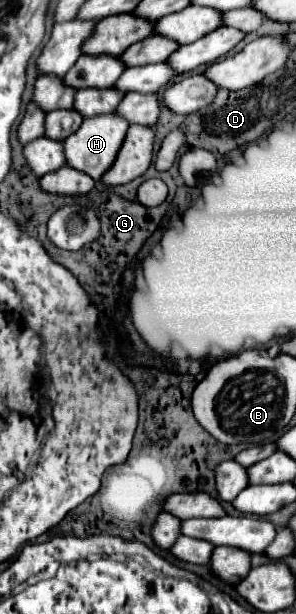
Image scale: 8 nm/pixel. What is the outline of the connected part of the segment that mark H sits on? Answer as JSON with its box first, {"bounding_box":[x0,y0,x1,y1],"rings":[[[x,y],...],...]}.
{"bounding_box":[65,112,129,180],"rings":[[[117,112],[85,118],[81,128],[65,140],[67,164],[71,168],[87,172],[93,180],[101,180],[101,176],[111,168],[113,160],[117,160],[117,152],[121,150],[121,144],[127,136],[127,130],[129,130],[129,122],[123,116],[119,116]]]}

